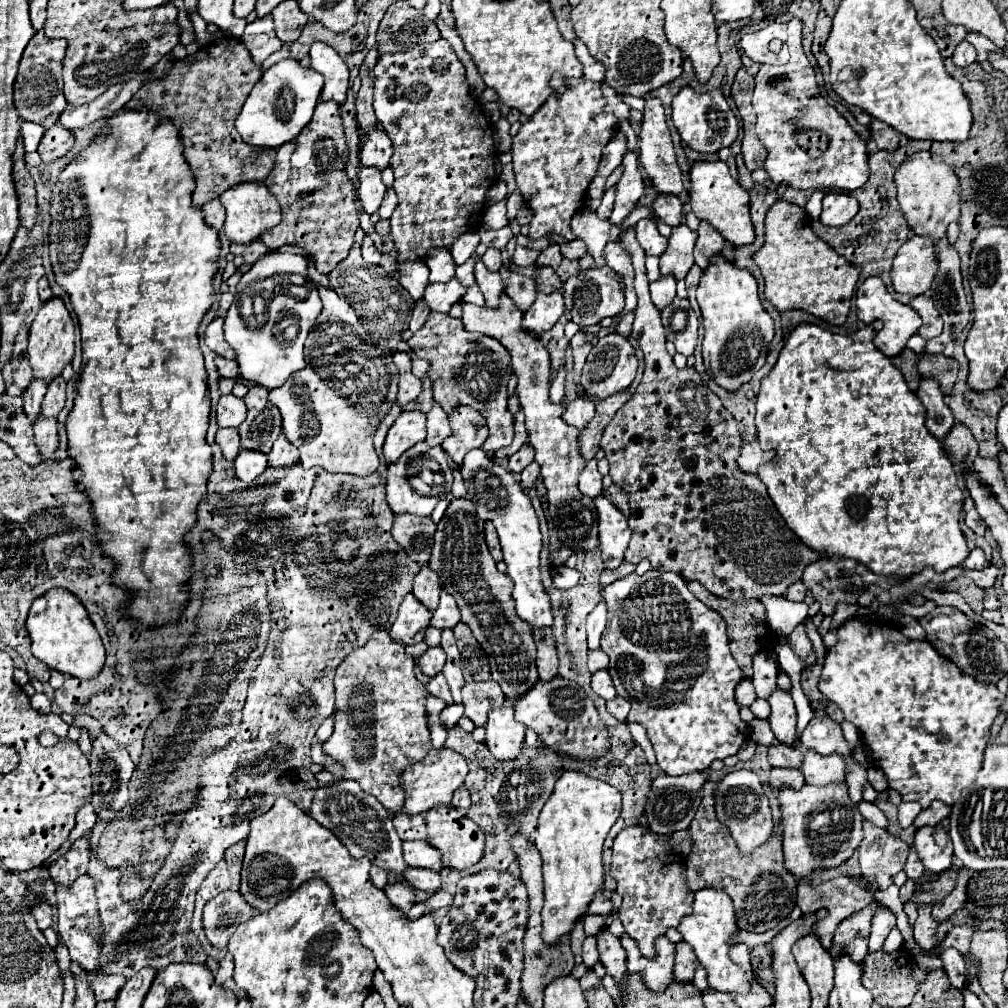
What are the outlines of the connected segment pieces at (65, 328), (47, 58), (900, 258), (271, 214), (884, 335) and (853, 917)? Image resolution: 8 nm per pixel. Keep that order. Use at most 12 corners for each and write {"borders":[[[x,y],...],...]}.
{"borders":[[[48,300],[28,336],[34,378],[50,384],[74,358],[74,322]],[[36,32],[14,82],[22,120],[50,128],[66,108],[66,40]],[[910,236],[890,276],[896,292],[930,290],[938,252],[934,240]],[[242,182],[220,196],[224,232],[250,244],[280,222],[264,182]],[[876,276],[856,292],[864,324],[882,320],[874,344],[888,358],[922,326],[914,308],[888,294]],[[878,902],[844,918],[832,938],[832,958],[862,962],[870,916]]]}

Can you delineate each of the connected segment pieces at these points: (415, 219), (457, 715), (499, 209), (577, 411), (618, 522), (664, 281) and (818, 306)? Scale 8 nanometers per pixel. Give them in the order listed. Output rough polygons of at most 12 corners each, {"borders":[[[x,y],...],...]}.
{"borders":[[[444,38],[378,58],[398,264],[478,228],[494,126]],[[462,704],[446,706],[440,714],[442,726],[454,728],[462,716]],[[504,200],[486,210],[486,228],[508,224]],[[566,402],[562,420],[584,430],[596,414],[594,402]],[[604,496],[598,510],[604,566],[622,564],[632,530]],[[662,276],[650,284],[652,302],[664,310],[674,302],[676,280]],[[778,200],[754,254],[766,298],[834,326],[860,268]]]}

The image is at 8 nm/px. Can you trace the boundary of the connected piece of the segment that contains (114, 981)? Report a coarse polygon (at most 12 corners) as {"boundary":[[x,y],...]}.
{"boundary":[[88,976],[96,1000],[114,1000],[126,976]]}

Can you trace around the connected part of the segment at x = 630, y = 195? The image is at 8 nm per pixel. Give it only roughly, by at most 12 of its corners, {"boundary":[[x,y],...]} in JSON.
{"boundary":[[626,152],[610,224],[622,226],[636,208],[644,178],[636,152]]}

